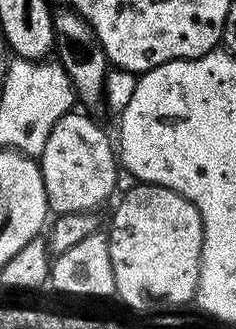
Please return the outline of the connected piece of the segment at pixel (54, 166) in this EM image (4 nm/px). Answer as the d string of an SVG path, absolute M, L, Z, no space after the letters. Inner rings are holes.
M69 113L63 115L50 129L50 137L46 137L44 151L38 157L42 181L46 185L46 197L48 198L48 210L60 214L60 217L72 217L68 215L80 215L83 211L92 211L100 207L116 191L115 175L118 168L118 155L114 150L114 143L108 140L108 135L88 115L76 115Z

